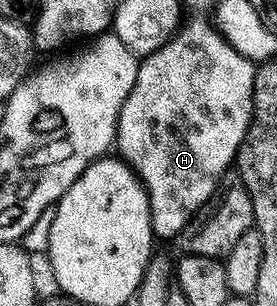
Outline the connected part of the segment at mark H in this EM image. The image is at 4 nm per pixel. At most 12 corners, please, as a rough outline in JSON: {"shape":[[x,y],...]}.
{"shape":[[200,16],[139,61],[119,159],[179,237],[233,167],[255,73]]}

